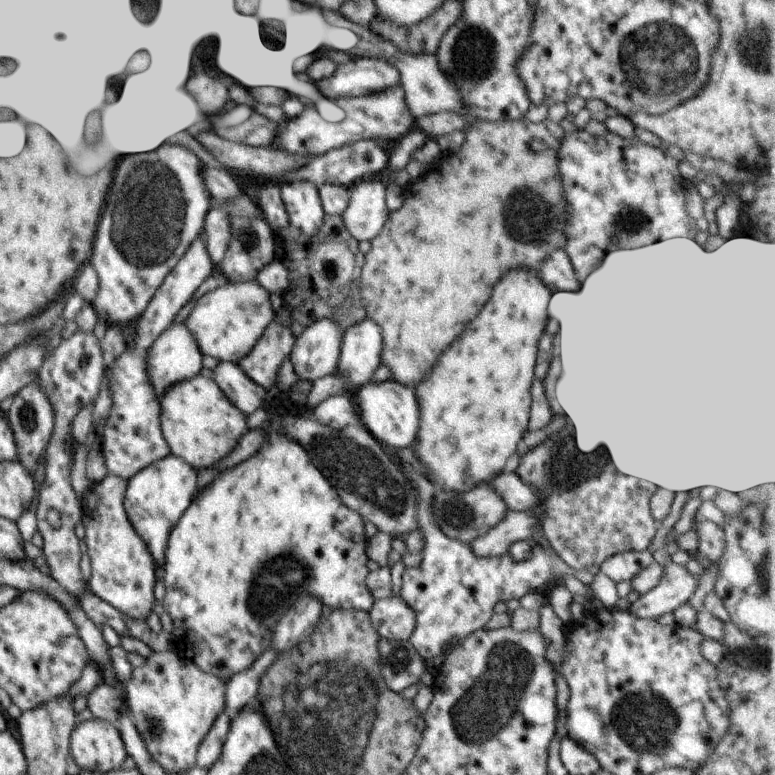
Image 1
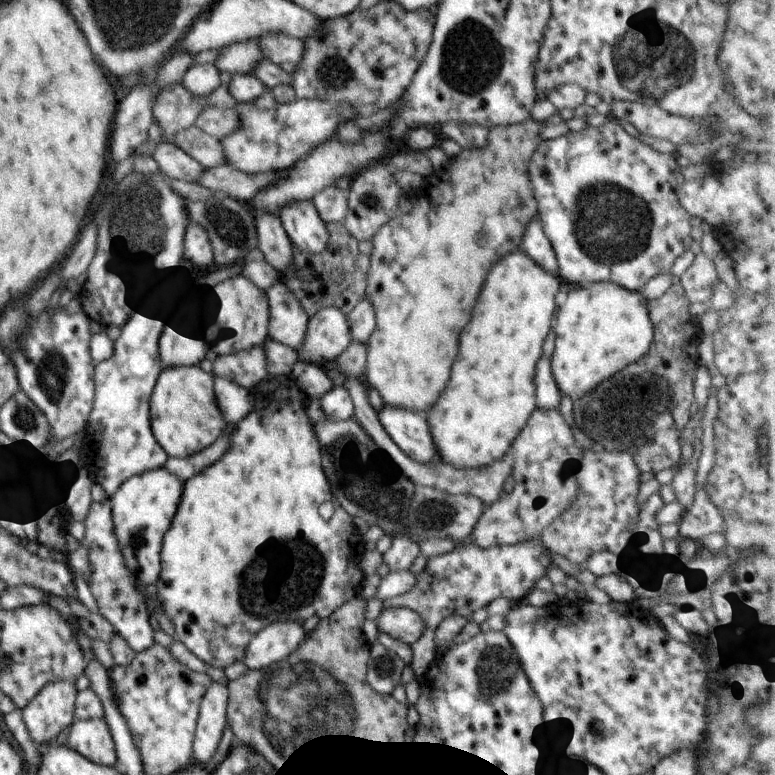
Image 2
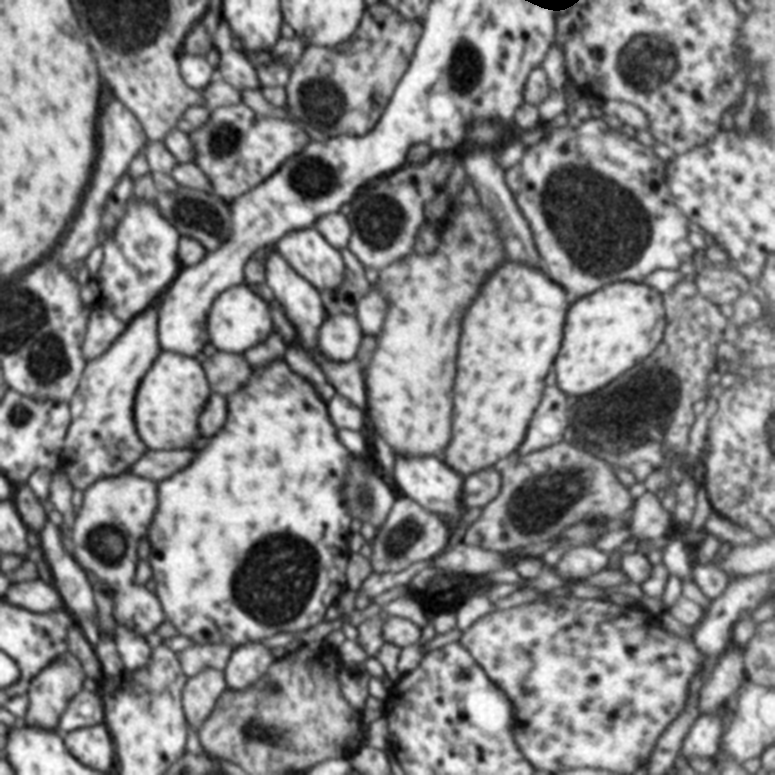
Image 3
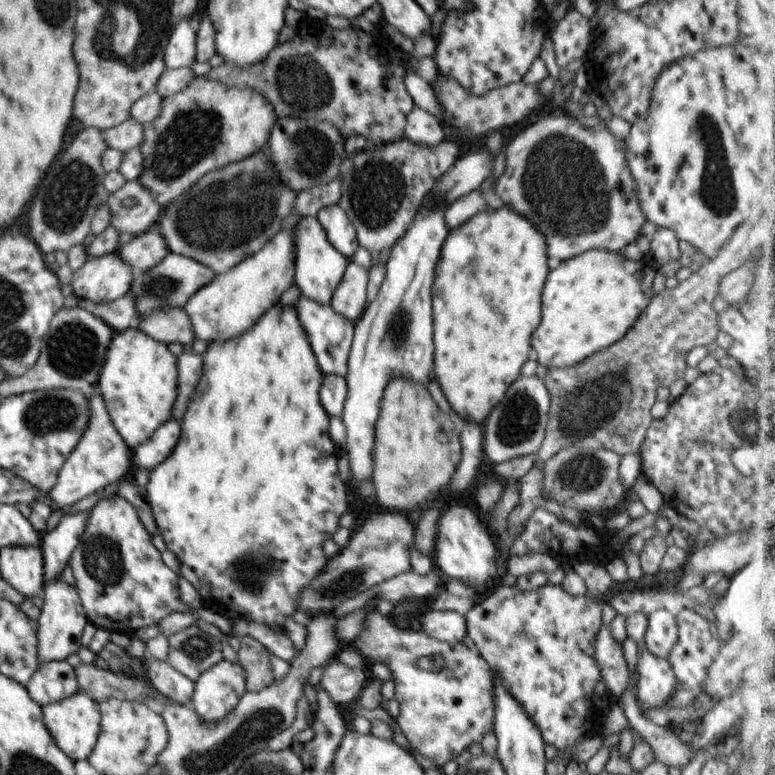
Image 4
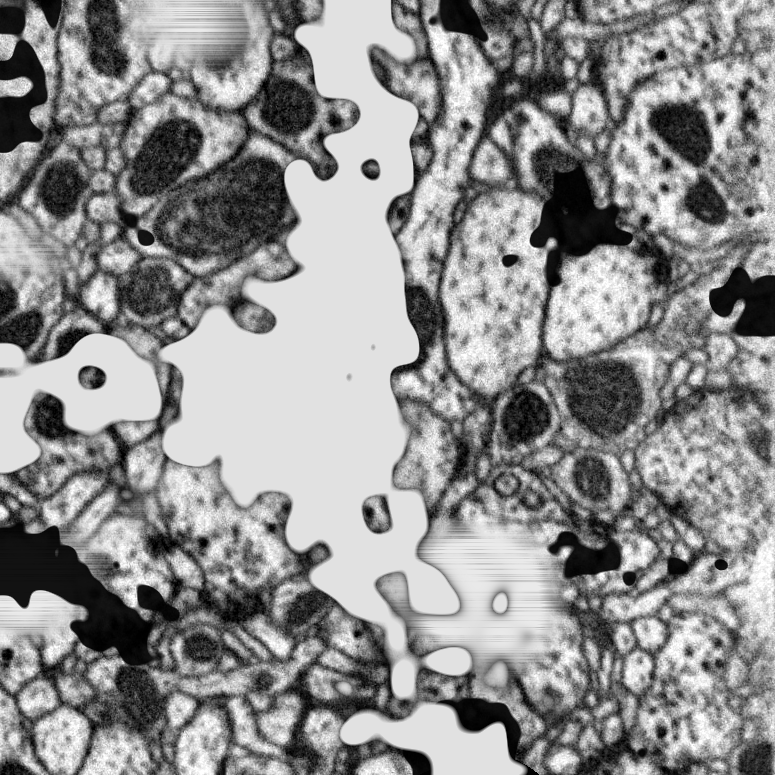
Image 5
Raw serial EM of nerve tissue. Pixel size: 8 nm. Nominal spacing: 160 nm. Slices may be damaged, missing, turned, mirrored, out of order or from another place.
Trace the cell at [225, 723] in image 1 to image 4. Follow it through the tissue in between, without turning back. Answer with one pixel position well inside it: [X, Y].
[192, 651]

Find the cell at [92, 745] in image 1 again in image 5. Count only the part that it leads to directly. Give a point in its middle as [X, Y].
[62, 739]

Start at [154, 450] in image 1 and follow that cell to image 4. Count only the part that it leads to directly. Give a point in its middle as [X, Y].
[104, 456]

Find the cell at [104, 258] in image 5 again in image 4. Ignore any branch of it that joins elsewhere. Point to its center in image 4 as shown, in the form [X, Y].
[146, 251]

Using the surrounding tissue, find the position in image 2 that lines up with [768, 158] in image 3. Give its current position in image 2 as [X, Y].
[764, 159]

